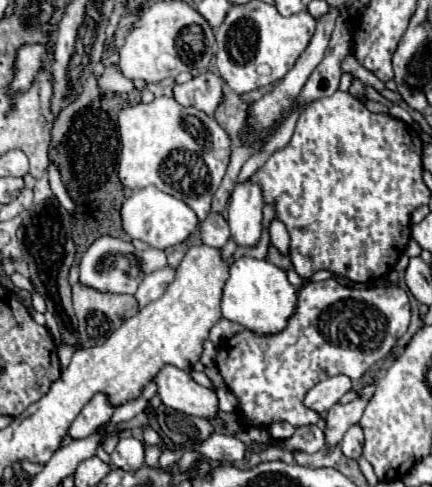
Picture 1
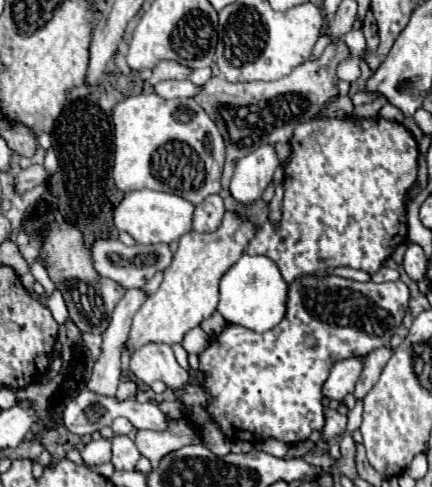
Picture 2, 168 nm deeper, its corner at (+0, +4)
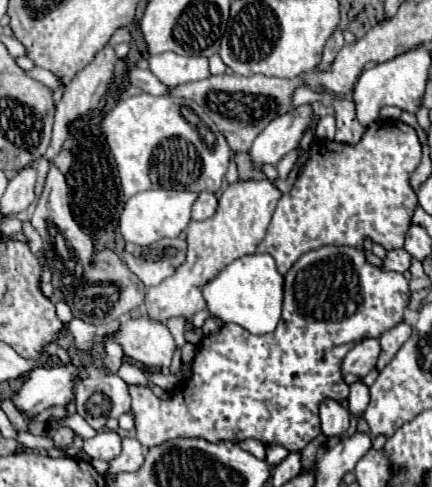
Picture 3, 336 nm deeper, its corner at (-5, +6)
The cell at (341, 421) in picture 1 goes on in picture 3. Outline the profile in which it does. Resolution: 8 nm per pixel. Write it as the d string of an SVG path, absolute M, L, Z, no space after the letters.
M401 322L397 324L395 328L391 328L389 332L385 332L381 338L379 338L379 344L381 344L381 354L379 354L379 360L377 360L377 370L381 372L387 362L391 362L391 358L397 354L397 350L403 346L403 342L411 336L411 328L409 324Z

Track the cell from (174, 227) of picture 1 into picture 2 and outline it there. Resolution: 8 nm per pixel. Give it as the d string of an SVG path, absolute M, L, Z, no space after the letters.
M134 190L134 192L123 193L126 196L114 210L114 224L120 232L128 232L138 244L158 244L158 242L170 244L192 228L194 204L190 204L182 196L154 192L154 190Z

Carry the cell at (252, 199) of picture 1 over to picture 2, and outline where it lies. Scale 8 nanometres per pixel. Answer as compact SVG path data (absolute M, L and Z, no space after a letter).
M272 144L258 146L250 154L246 154L236 164L236 170L230 182L232 196L242 204L258 200L266 190L266 186L270 184L278 164L280 162Z

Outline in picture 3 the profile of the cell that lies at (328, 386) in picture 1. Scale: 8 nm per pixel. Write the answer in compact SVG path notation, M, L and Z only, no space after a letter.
M373 338L361 340L355 344L355 348L343 358L343 366L341 366L341 374L343 380L351 386L355 382L359 382L367 372L371 372L375 368L379 356L379 342Z

